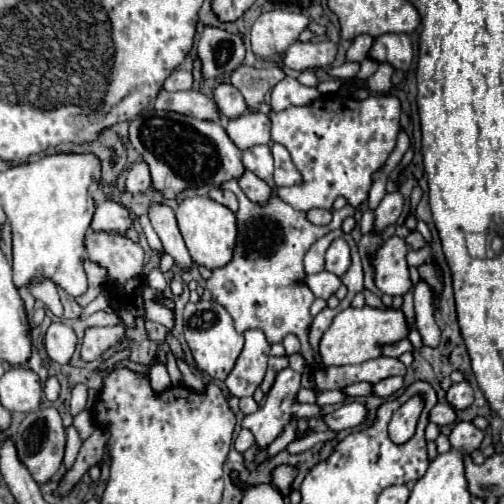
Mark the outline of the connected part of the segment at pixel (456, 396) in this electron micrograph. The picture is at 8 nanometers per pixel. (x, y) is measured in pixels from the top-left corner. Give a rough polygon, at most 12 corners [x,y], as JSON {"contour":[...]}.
{"contour":[[467,381],[451,385],[447,401],[455,409],[473,403],[473,389]]}

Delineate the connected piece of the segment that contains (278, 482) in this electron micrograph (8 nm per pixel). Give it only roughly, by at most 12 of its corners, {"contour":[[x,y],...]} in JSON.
{"contour":[[279,467],[273,471],[273,483],[283,495],[289,493],[295,469]]}

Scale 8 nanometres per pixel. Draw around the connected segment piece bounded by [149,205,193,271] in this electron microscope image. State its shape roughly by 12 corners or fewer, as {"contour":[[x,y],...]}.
{"contour":[[153,205],[149,219],[165,253],[181,271],[193,261],[169,205]]}

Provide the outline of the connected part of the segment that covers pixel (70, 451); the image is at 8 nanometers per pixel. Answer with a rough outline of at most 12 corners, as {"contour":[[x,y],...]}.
{"contour":[[73,425],[67,427],[67,469],[75,463],[83,439]]}

